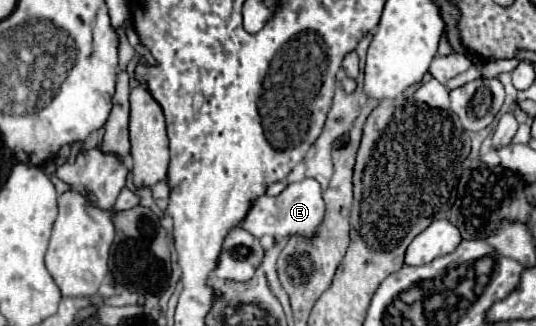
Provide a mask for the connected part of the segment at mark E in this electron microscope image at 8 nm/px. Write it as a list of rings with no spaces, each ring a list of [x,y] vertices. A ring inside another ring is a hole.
[[[305,178],[303,182],[289,184],[279,196],[259,196],[251,204],[251,210],[247,212],[245,220],[241,222],[241,228],[253,234],[255,238],[261,238],[265,234],[269,236],[293,236],[303,234],[311,236],[317,226],[323,220],[323,198],[321,198],[321,186],[313,178]]]

